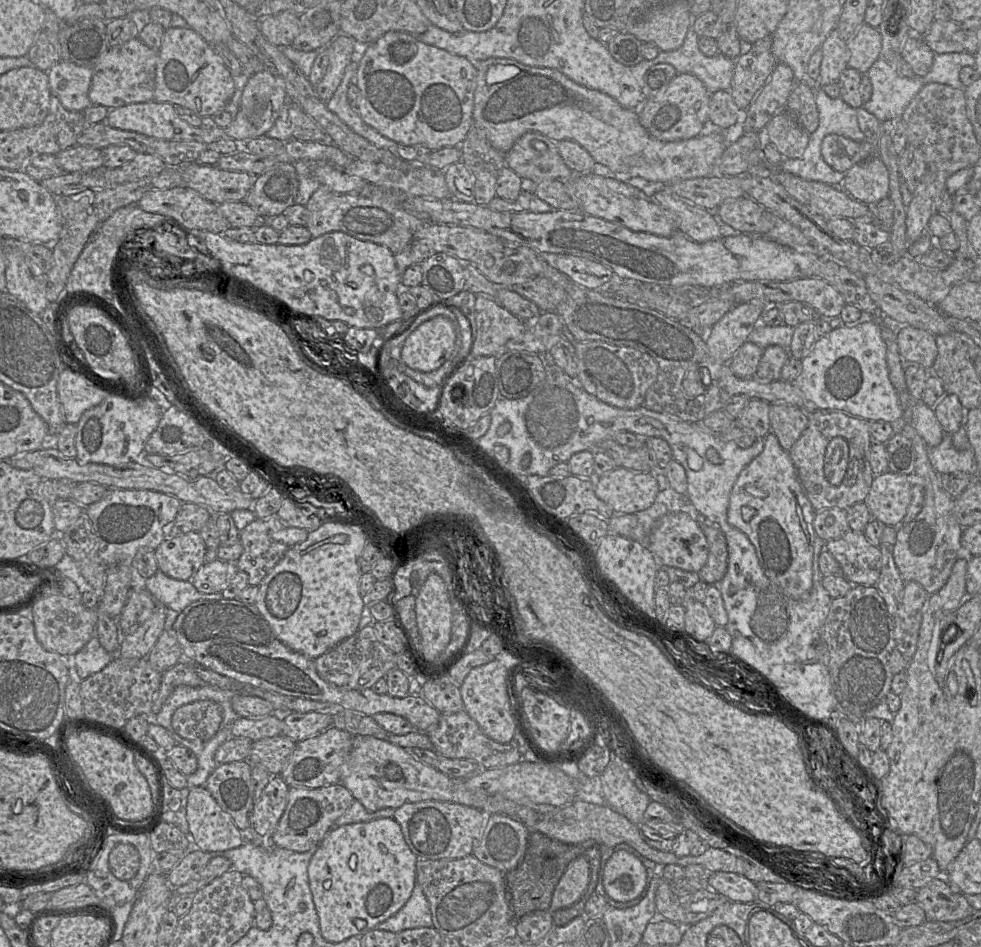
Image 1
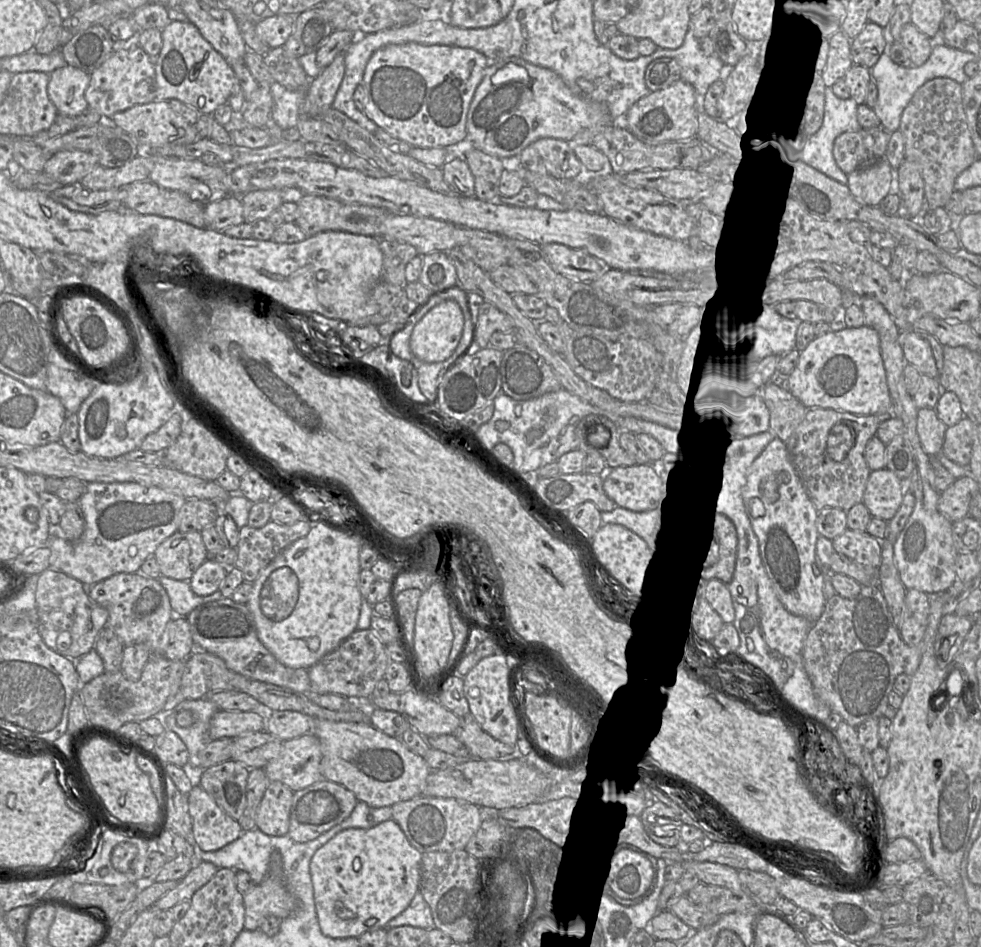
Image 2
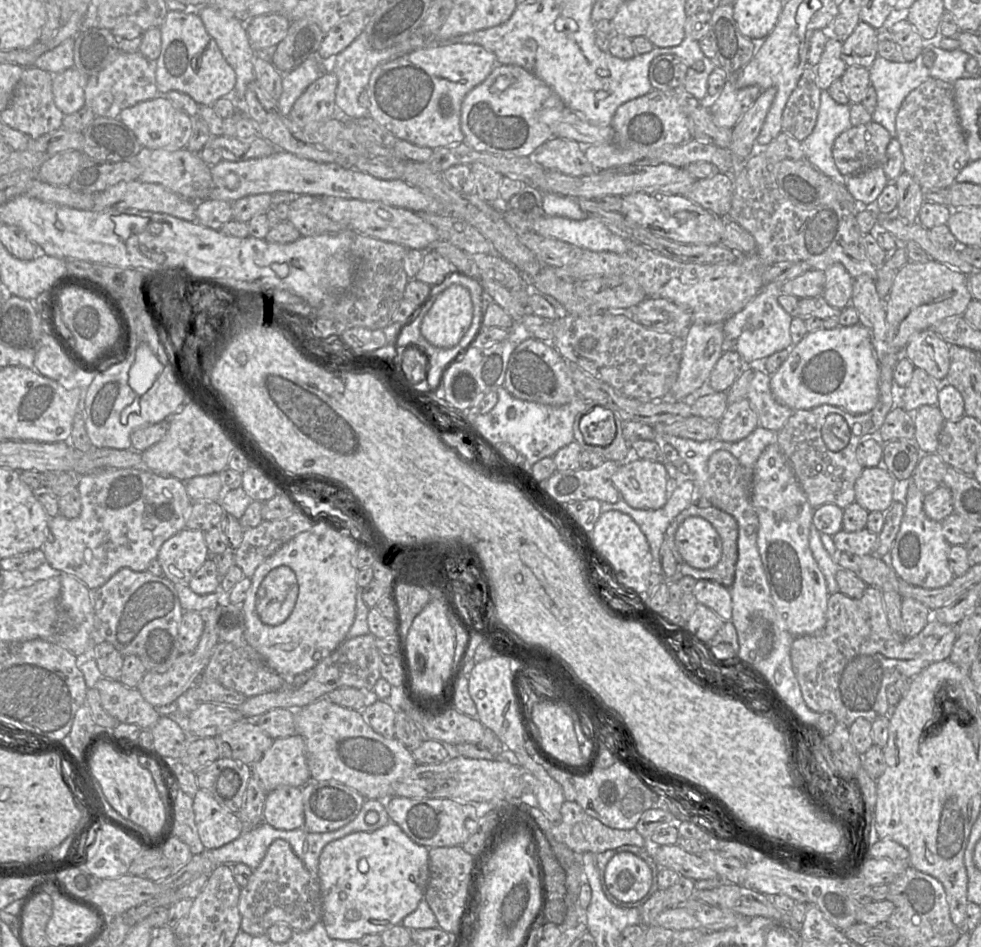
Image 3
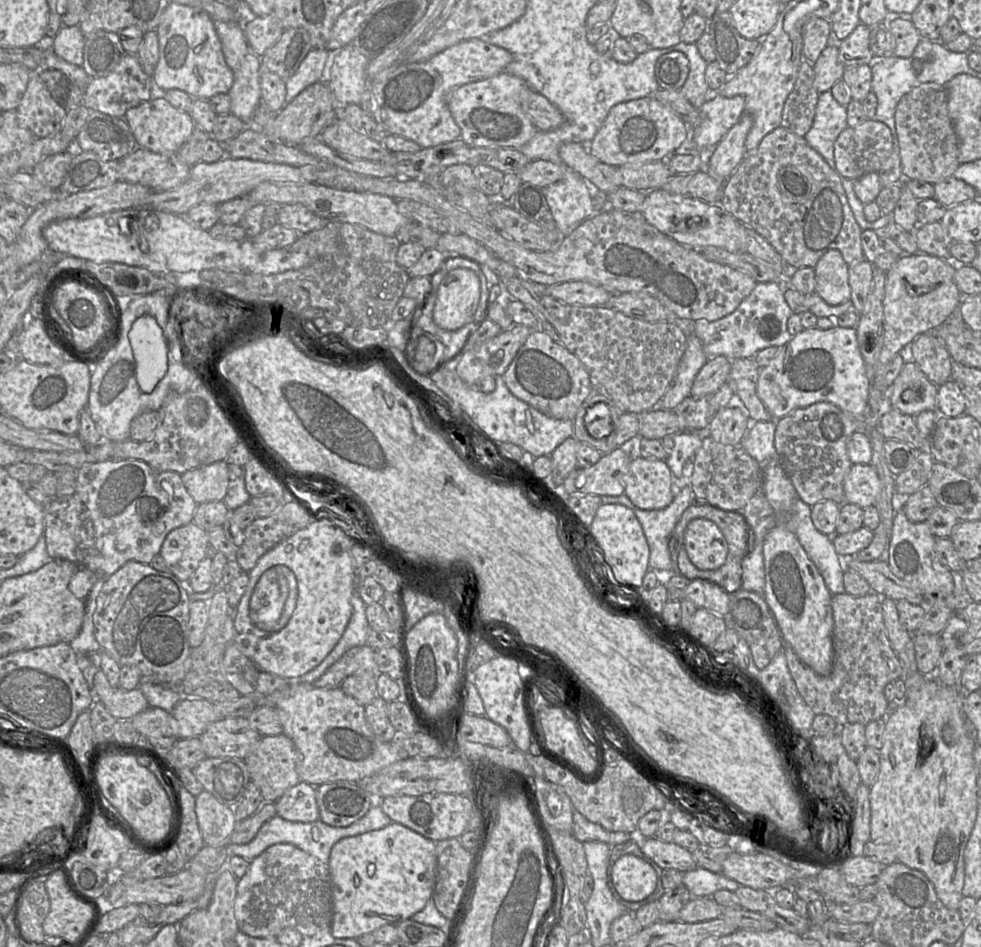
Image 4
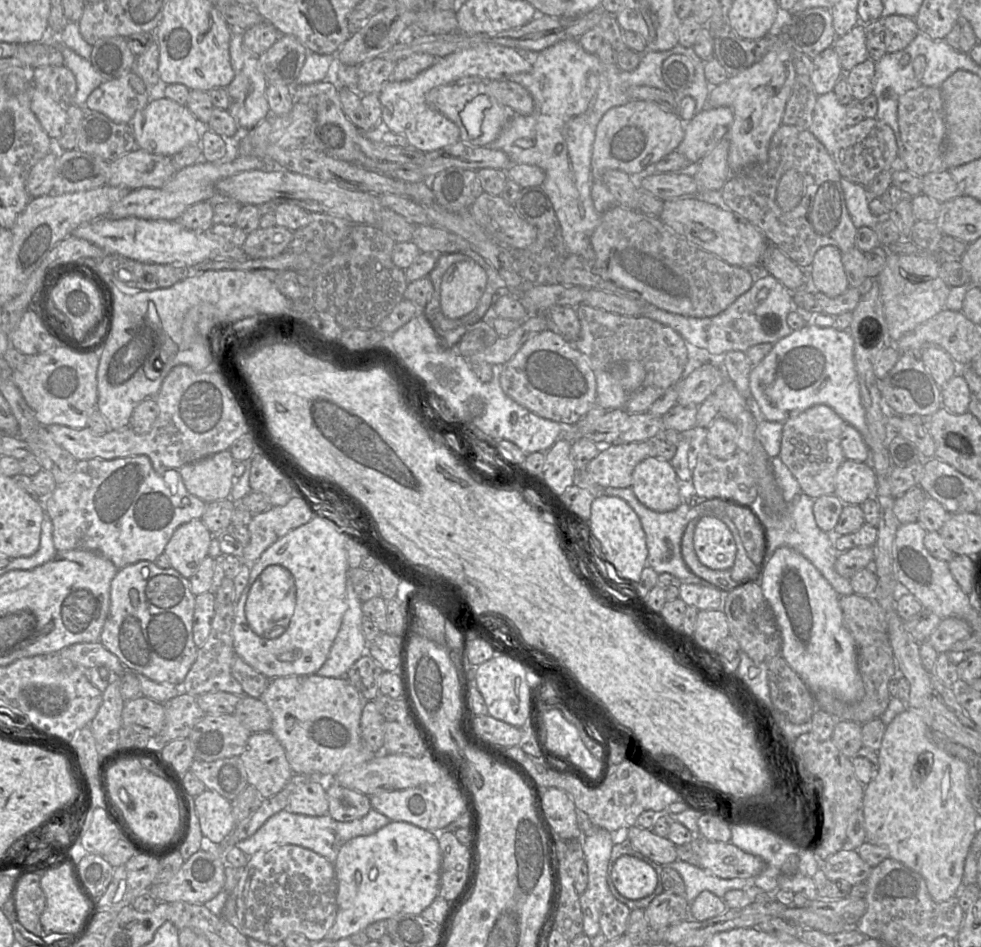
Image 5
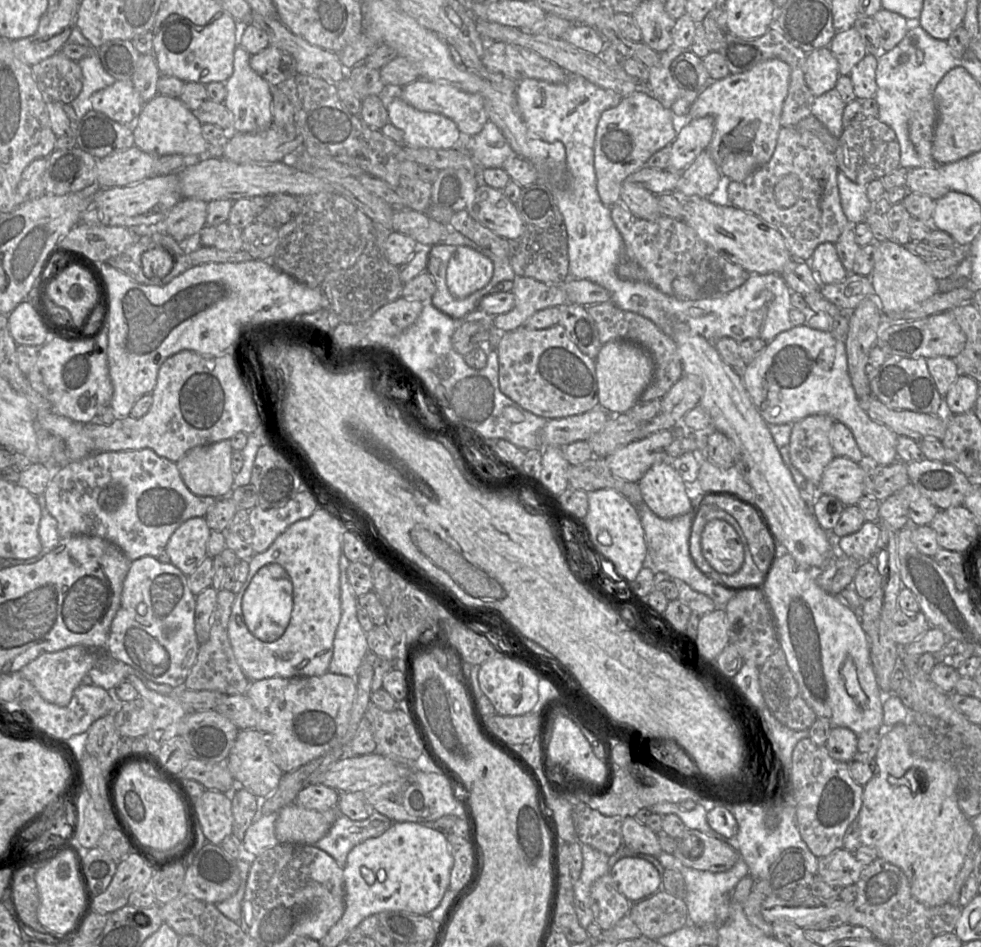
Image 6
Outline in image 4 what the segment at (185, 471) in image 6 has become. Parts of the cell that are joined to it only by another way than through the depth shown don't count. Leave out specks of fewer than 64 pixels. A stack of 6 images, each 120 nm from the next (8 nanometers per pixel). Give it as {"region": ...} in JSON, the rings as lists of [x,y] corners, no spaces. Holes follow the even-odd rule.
{"region":[[[221,460],[181,474],[187,492],[197,504],[224,499],[230,484],[228,465]]]}

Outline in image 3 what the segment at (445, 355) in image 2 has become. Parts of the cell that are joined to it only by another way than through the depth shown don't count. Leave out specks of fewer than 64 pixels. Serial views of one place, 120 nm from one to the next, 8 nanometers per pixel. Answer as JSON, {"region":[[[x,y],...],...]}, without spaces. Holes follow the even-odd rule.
{"region":[[[453,284],[440,292],[420,325],[421,335],[433,346],[456,346],[469,329],[473,319],[470,292]]]}

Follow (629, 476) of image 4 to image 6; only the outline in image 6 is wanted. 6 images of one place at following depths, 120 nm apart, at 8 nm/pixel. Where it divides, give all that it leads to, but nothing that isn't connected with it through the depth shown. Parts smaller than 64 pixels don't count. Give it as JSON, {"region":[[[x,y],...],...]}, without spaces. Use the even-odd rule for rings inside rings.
{"region":[[[670,460],[653,465],[638,482],[642,502],[659,518],[673,519],[690,514],[693,501],[688,497],[685,482]]]}

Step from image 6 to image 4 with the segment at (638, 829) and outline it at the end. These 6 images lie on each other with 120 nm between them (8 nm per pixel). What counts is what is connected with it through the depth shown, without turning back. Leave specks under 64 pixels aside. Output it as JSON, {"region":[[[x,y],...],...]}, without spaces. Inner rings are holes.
{"region":[[[656,837],[641,840],[641,851],[661,869],[687,872],[697,867],[692,853],[674,842],[664,842]]]}

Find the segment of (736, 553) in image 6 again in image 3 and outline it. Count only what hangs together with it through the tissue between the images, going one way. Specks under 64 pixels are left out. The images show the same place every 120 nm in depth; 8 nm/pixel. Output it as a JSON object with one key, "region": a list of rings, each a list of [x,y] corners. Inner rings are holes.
{"region":[[[702,517],[686,518],[676,531],[675,544],[684,562],[698,570],[714,567],[722,556],[720,535]]]}

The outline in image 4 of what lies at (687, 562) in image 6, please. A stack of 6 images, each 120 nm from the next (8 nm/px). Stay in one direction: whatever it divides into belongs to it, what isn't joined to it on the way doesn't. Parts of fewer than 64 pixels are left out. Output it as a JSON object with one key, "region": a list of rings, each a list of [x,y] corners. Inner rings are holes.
{"region":[[[692,485],[686,486],[676,495],[672,503],[666,508],[660,510],[642,510],[636,507],[631,500],[625,495],[620,496],[601,496],[602,504],[622,504],[630,508],[636,515],[649,546],[649,568],[658,572],[660,575],[678,573],[673,572],[673,562],[670,557],[669,541],[674,528],[680,520],[683,512],[696,501],[696,496],[692,490]]]}

